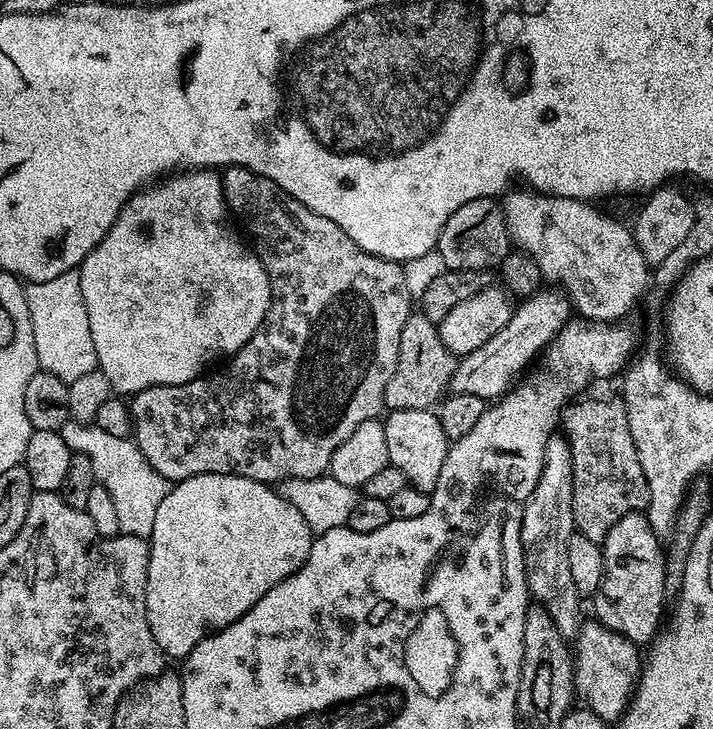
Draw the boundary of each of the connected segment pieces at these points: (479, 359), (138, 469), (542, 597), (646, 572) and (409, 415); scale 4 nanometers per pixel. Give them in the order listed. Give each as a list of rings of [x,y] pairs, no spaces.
[[[544,286],[533,292],[523,302],[515,305],[510,322],[506,322],[506,326],[502,326],[494,338],[488,339],[483,346],[478,346],[478,350],[457,359],[451,391],[478,394],[478,398],[485,402],[495,401],[505,395],[517,383],[516,375],[536,355],[537,359],[547,349],[548,343],[556,337],[558,330],[562,330],[573,312],[574,308],[567,295],[559,287]]]
[[[84,426],[80,432],[63,433],[66,446],[73,452],[84,452],[90,458],[90,466],[94,466],[94,474],[97,481],[106,490],[110,490],[110,496],[114,498],[114,510],[118,513],[118,526],[121,533],[126,536],[143,536],[151,537],[154,530],[154,517],[158,514],[158,506],[162,506],[162,498],[168,492],[170,487],[169,481],[162,478],[162,474],[158,474],[158,470],[154,470],[154,466],[150,466],[150,462],[146,462],[146,458],[142,454],[142,450],[136,445],[135,439],[117,438],[114,434],[106,434],[106,430],[95,426]]]
[[[554,434],[546,442],[542,474],[522,510],[522,558],[528,583],[528,595],[558,628],[558,634],[566,638],[575,637],[580,631],[580,603],[582,597],[570,578],[570,561],[566,546],[576,532],[574,522],[574,462],[572,447],[563,435]]]
[[[631,512],[610,526],[610,534],[606,534],[602,547],[604,581],[600,584],[598,595],[591,601],[596,611],[595,623],[614,630],[637,646],[647,646],[652,643],[656,633],[661,631],[660,615],[664,612],[666,601],[666,556],[661,539],[654,534],[644,512]]]
[[[426,408],[398,410],[389,411],[383,417],[383,421],[389,465],[402,470],[411,487],[431,494],[434,486],[438,486],[438,474],[442,474],[442,466],[446,462],[446,454],[450,447],[446,430],[442,430],[439,415]]]

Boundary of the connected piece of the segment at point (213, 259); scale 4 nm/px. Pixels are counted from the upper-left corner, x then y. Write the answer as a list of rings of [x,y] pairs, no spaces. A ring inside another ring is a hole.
[[[207,168],[195,170],[180,170],[159,182],[149,183],[147,186],[135,192],[122,206],[116,221],[110,230],[98,242],[96,248],[86,254],[86,258],[80,263],[80,285],[82,286],[82,302],[86,306],[86,314],[90,318],[90,338],[94,338],[94,350],[96,351],[96,363],[98,370],[106,374],[113,393],[135,394],[146,390],[150,386],[178,386],[191,380],[201,379],[203,370],[207,364],[215,362],[219,356],[231,358],[236,351],[262,326],[262,322],[268,317],[268,307],[272,305],[272,287],[268,281],[266,270],[262,262],[256,256],[251,247],[240,241],[241,233],[228,225],[230,221],[230,209],[224,200],[224,191],[220,181],[221,173]]]

